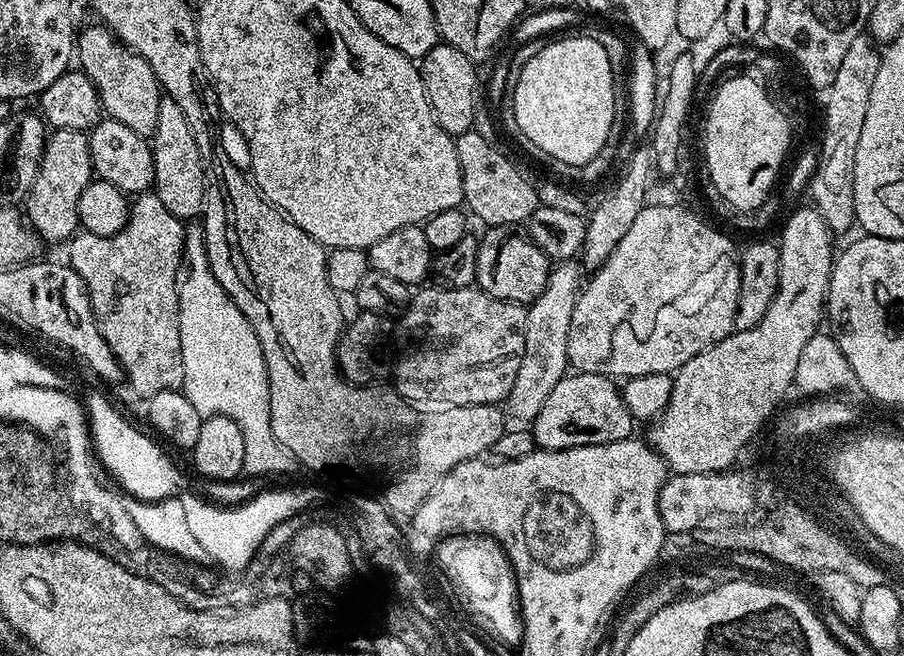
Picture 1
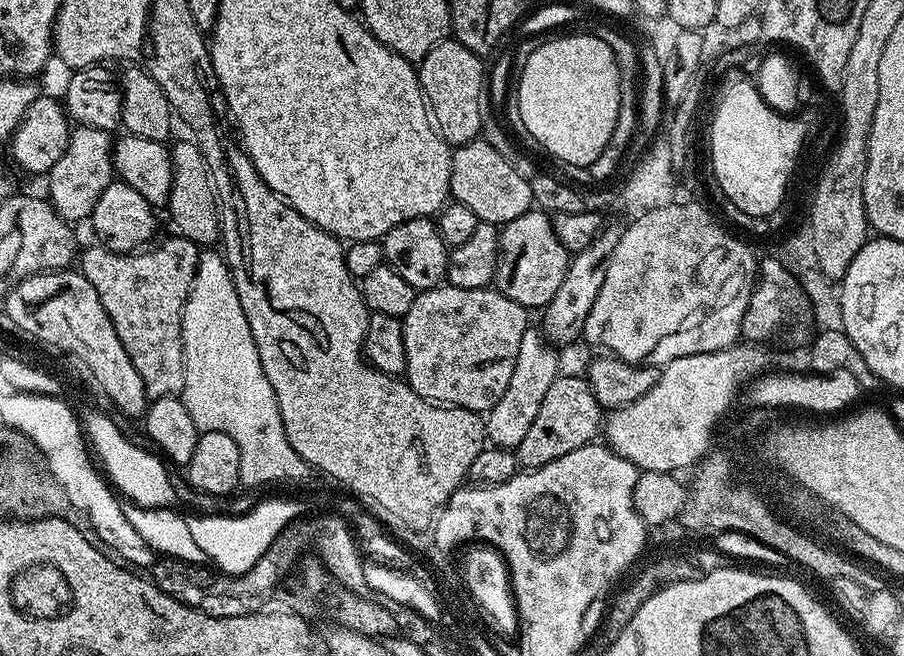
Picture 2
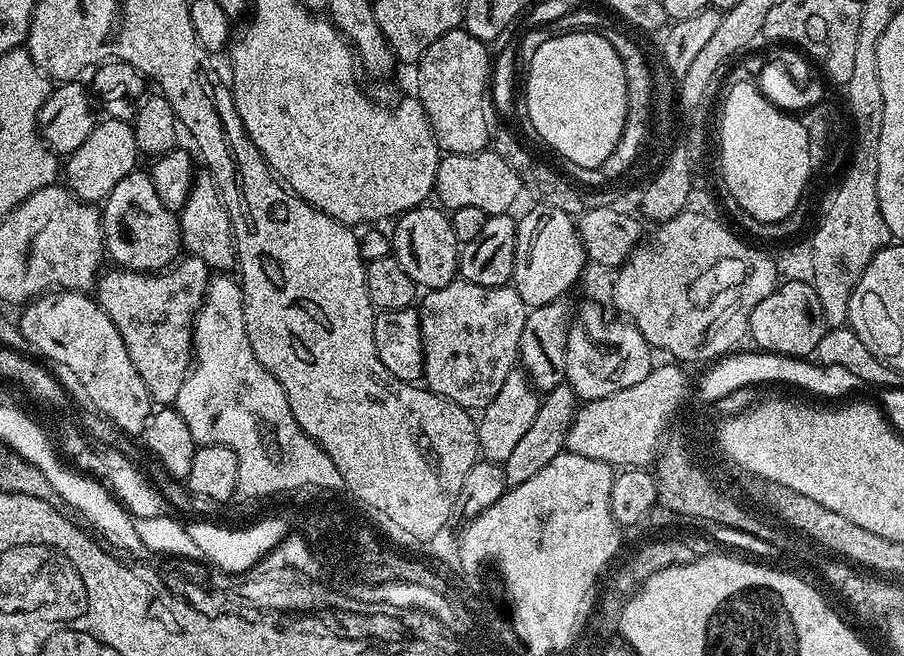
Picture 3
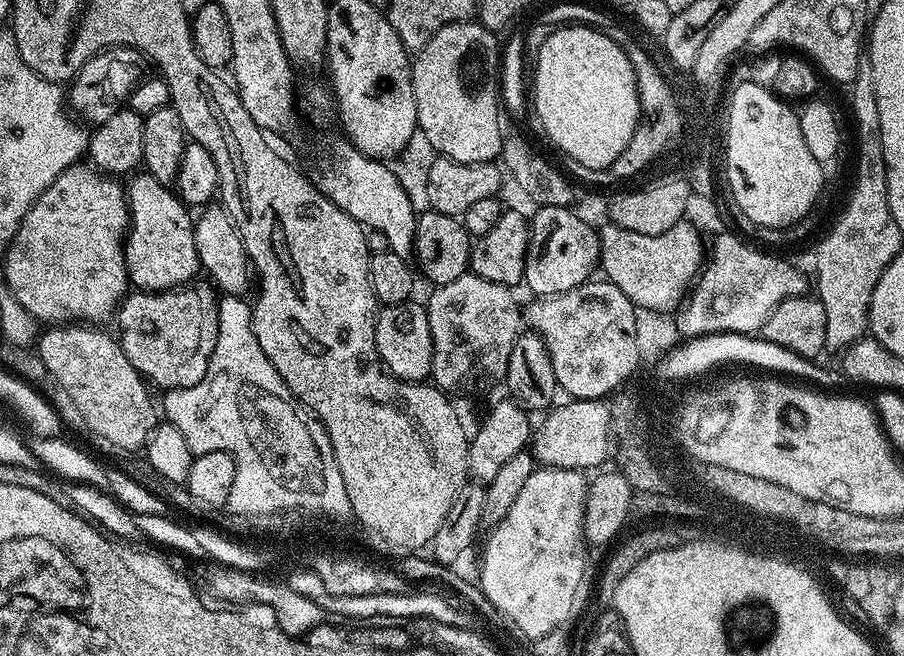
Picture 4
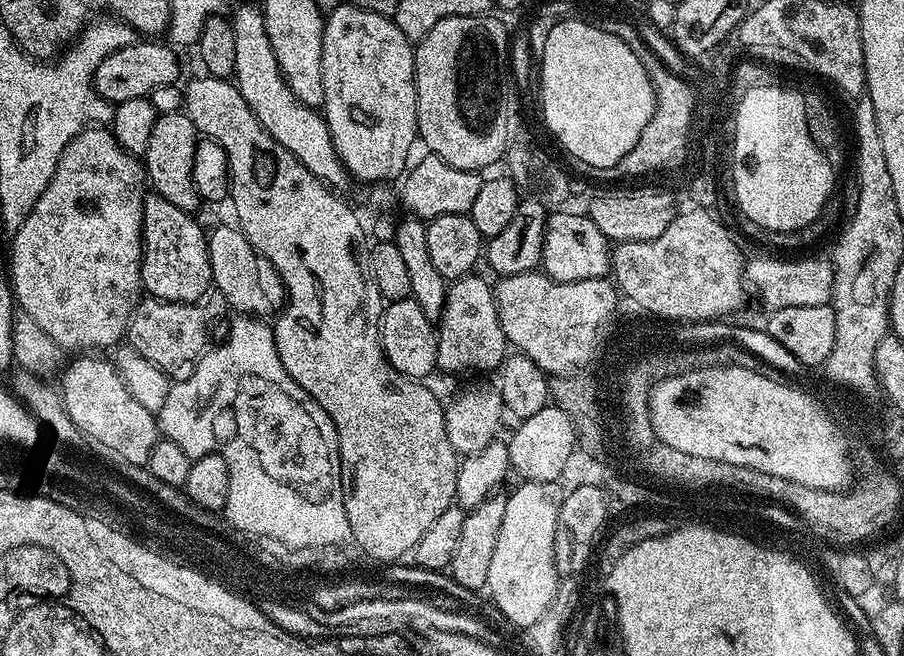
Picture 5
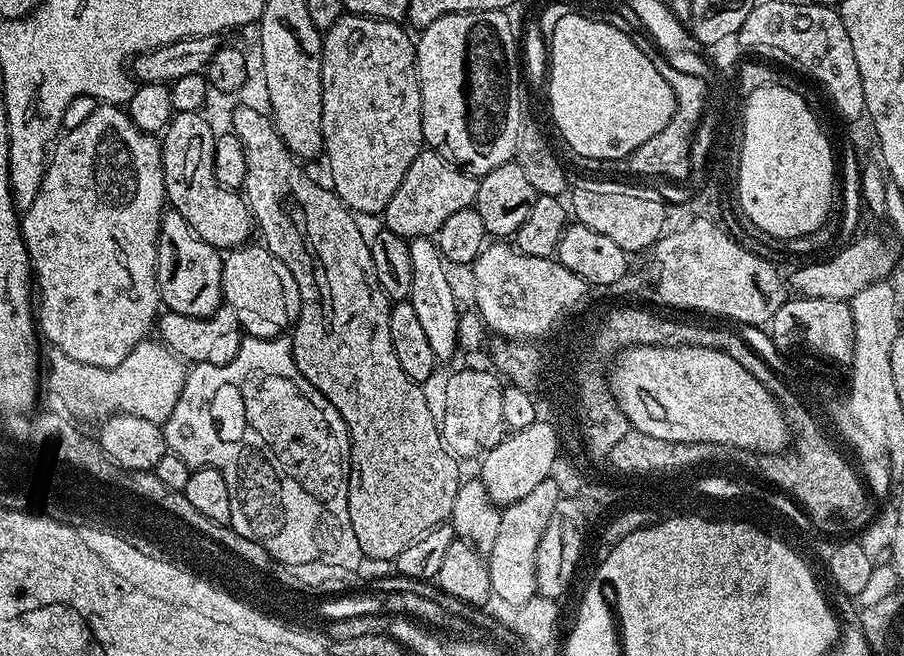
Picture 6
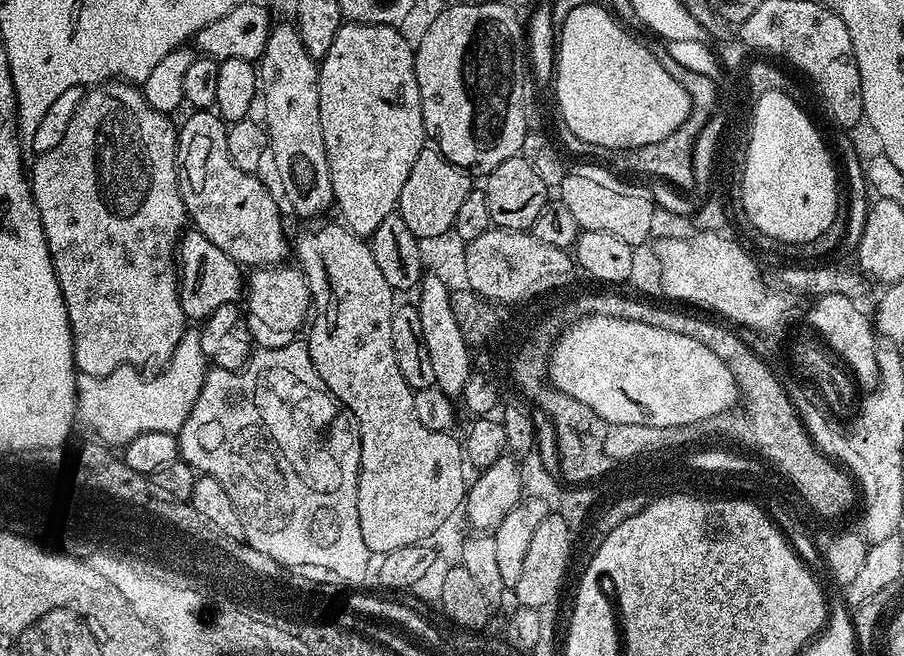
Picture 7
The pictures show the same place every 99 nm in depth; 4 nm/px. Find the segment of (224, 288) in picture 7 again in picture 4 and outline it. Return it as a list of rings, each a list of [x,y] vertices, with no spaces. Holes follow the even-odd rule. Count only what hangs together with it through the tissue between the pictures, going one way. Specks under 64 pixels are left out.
[[[140,170],[127,181],[126,195],[128,198],[128,234],[124,237],[124,261],[128,271],[128,283],[133,289],[149,292],[166,292],[180,290],[196,275],[201,275],[198,246],[194,246],[194,216],[187,204],[176,195],[169,185],[158,182],[146,170]]]

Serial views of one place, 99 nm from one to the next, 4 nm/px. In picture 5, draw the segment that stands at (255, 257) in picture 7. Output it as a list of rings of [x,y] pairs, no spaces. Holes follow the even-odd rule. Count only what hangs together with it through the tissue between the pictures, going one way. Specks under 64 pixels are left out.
[[[181,110],[170,114],[159,114],[154,122],[154,130],[150,134],[150,146],[146,146],[142,157],[146,180],[151,191],[155,195],[166,198],[166,202],[171,202],[173,206],[178,206],[178,210],[186,210],[191,213],[195,213],[197,211],[196,207],[201,207],[202,204],[200,195],[196,192],[194,186],[194,152],[197,139],[196,127],[187,112]]]

